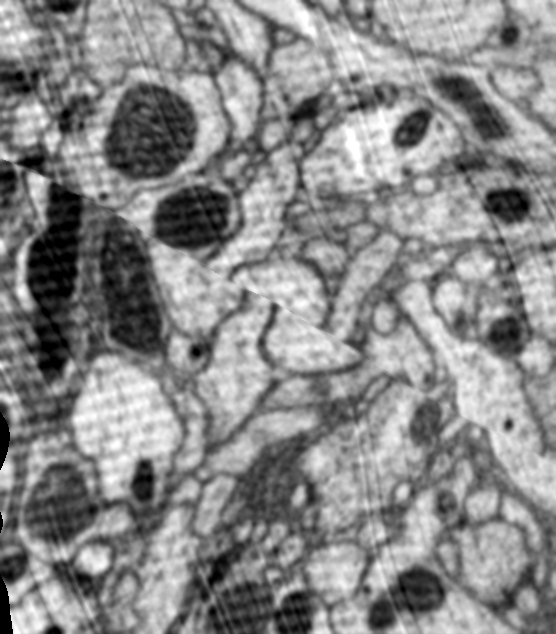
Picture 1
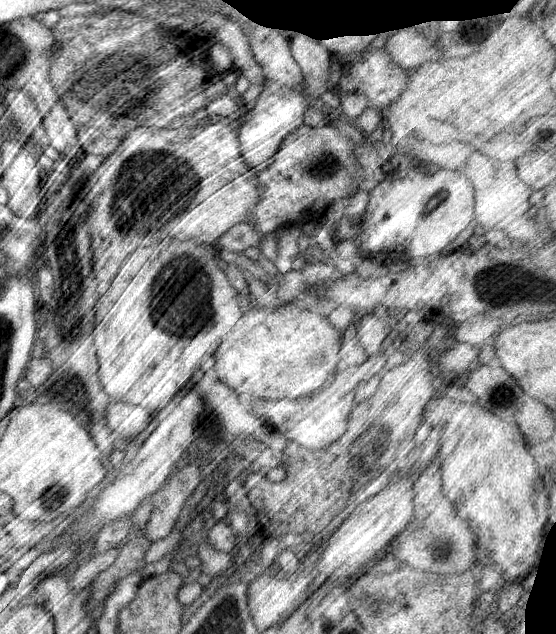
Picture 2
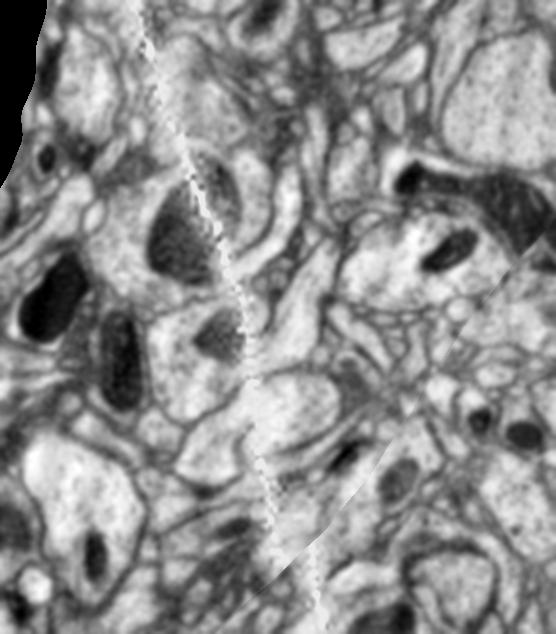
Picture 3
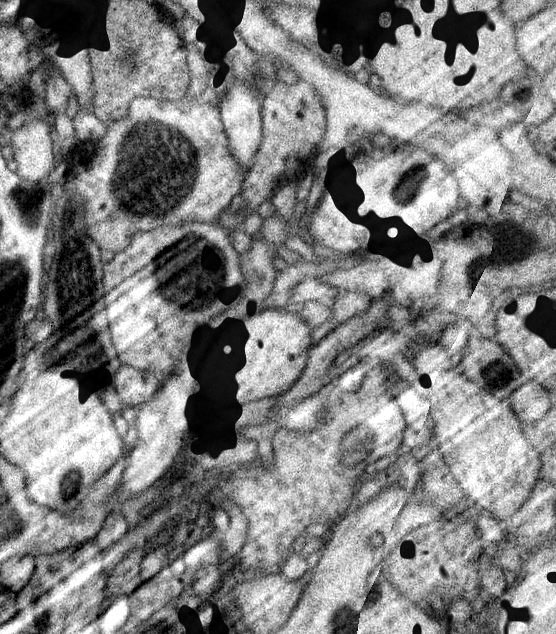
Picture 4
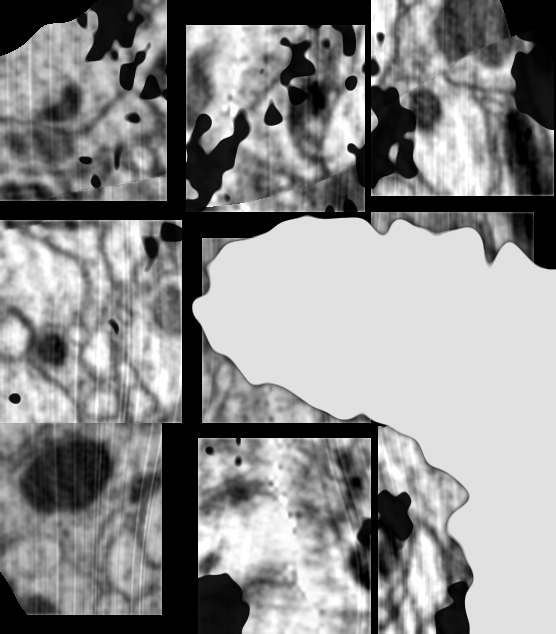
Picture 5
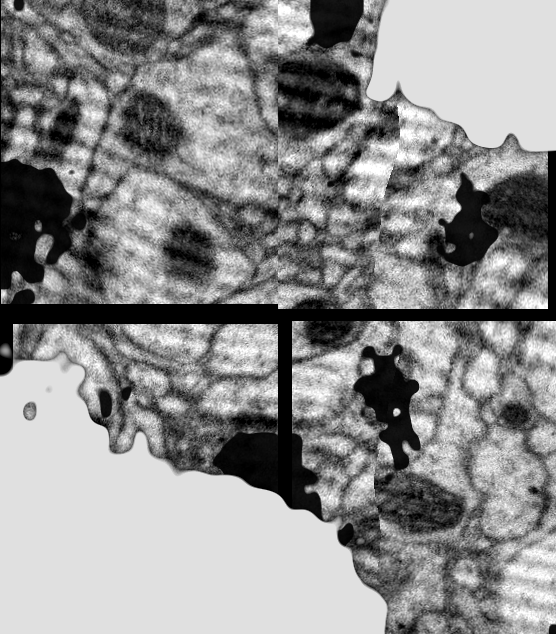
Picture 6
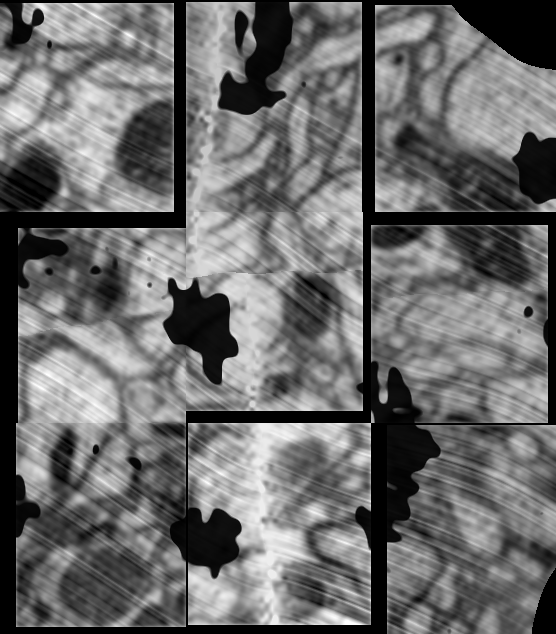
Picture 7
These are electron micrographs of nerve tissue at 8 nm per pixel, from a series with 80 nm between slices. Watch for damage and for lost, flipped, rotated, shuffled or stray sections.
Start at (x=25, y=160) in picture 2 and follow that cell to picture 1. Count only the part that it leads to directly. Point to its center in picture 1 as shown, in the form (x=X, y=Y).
(x=28, y=120)

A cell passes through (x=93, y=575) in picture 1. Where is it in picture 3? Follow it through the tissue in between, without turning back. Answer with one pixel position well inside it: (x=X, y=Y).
(x=35, y=586)

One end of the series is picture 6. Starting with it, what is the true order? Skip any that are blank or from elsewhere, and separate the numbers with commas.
6, 5, 2, 4, 1, 3, 7

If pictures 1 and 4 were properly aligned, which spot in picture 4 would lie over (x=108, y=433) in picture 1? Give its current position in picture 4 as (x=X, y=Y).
(x=33, y=447)

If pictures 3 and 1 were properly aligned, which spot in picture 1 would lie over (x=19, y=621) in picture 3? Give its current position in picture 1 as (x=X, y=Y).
(x=80, y=591)

